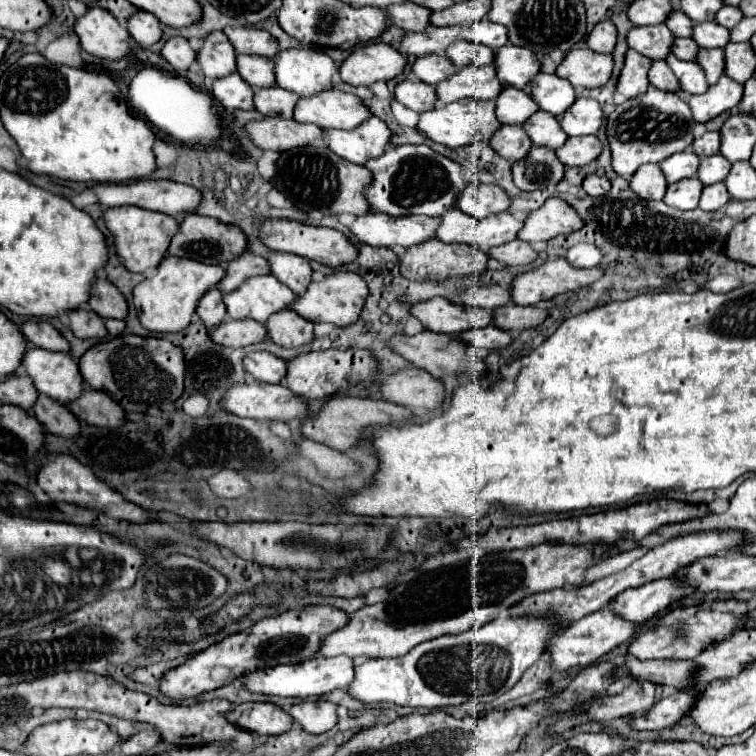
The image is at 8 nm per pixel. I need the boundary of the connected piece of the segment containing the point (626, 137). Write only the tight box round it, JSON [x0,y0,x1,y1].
[607,85,693,177]

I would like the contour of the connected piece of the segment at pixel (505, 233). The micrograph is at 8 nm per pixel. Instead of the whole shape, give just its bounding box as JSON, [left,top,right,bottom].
[435,209,523,251]

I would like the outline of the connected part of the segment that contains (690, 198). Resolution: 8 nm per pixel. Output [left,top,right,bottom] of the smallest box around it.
[663,177,703,211]

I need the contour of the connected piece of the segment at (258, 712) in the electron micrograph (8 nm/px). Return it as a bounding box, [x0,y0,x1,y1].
[229,703,293,735]

